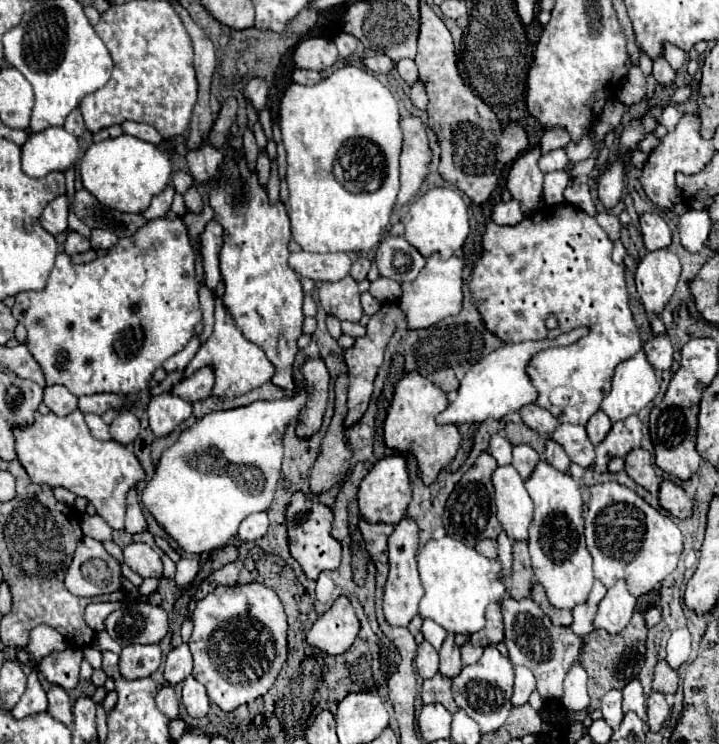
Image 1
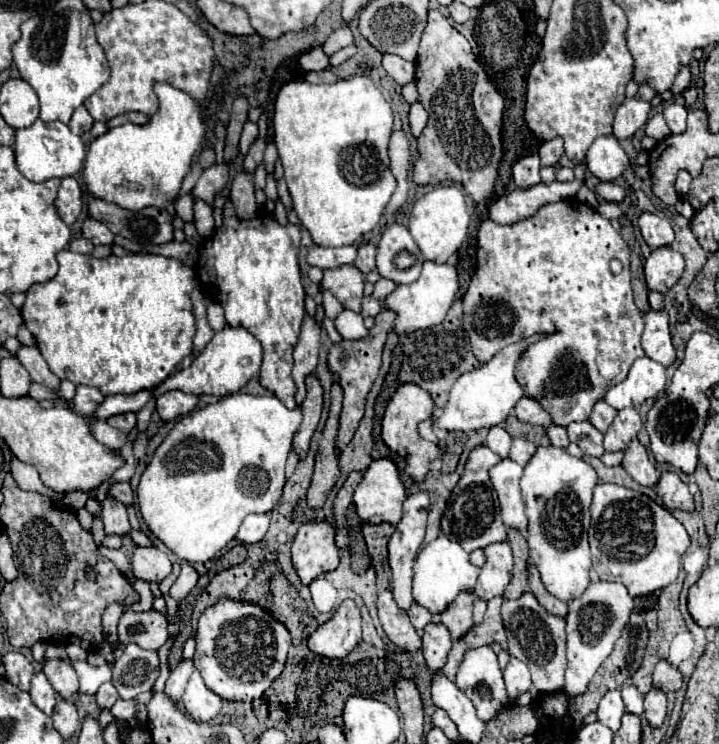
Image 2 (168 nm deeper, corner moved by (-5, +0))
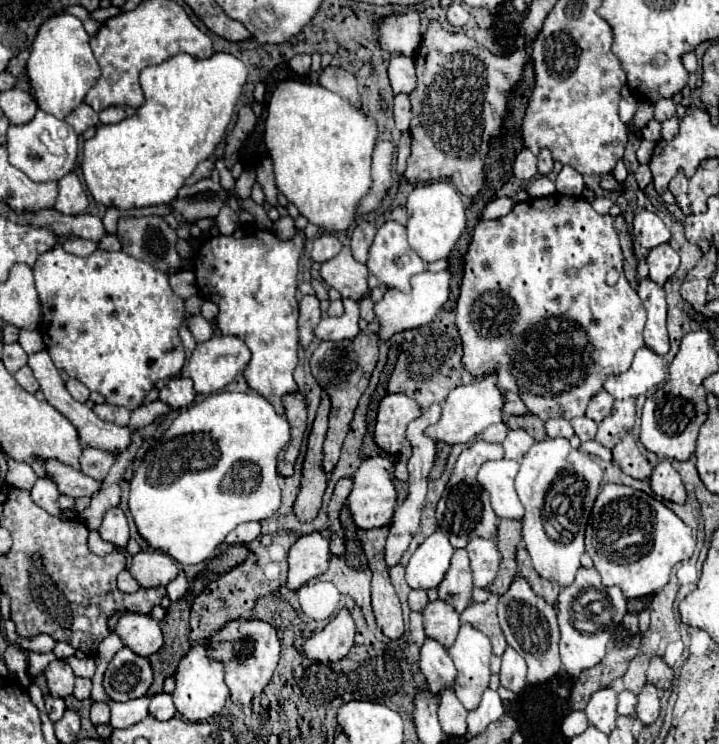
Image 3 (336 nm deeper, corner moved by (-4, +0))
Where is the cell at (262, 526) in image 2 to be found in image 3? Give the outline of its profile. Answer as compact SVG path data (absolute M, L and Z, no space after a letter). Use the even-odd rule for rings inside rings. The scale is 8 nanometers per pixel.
M249 521L249 523L241 523L237 529L233 529L233 531L225 537L225 543L229 543L229 545L233 545L233 543L247 545L247 543L255 541L259 535L261 535L261 523Z

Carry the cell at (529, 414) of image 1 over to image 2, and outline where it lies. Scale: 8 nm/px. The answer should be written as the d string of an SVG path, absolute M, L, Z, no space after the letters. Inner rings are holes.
M522 397L516 407L514 407L514 413L520 421L524 423L532 423L532 425L542 425L542 427L548 427L552 425L552 419L550 415L542 409L542 405L530 397Z

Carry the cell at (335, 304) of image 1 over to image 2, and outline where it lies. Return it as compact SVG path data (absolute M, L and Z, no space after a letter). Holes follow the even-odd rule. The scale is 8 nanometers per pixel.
M342 265L336 269L326 269L322 287L332 291L332 295L352 311L360 311L362 291L364 291L364 273L354 265Z

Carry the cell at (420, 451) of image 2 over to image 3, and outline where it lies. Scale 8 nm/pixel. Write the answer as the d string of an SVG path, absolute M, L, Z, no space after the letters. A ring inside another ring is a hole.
M389 393L383 397L383 401L379 403L379 413L377 413L377 425L375 425L375 443L387 451L389 455L393 455L397 461L395 461L395 477L399 481L407 481L409 473L407 473L407 461L411 457L411 443L407 441L405 437L405 429L407 425L417 419L421 415L421 407L419 403L405 395L405 393Z

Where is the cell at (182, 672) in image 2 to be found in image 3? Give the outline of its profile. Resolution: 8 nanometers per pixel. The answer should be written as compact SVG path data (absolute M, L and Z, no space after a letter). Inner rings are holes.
M159 693L151 699L149 705L149 713L153 713L157 719L165 721L171 719L175 715L175 705L173 705L173 697L169 693Z

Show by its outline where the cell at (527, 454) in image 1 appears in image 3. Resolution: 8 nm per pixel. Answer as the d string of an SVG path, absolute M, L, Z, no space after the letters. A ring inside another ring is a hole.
M517 429L517 431L509 431L507 439L503 441L503 449L505 449L505 459L513 459L513 461L521 461L523 455L529 451L529 447L533 445L533 437L527 435L525 431Z

